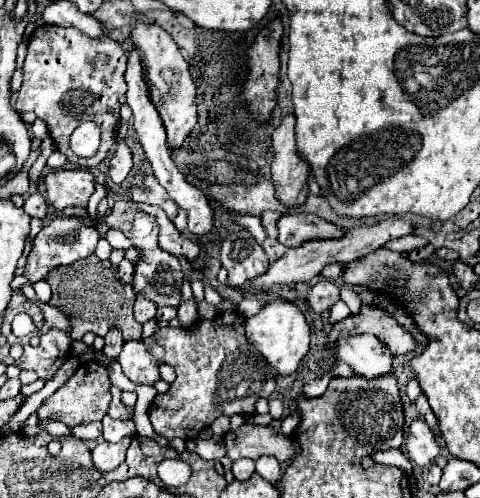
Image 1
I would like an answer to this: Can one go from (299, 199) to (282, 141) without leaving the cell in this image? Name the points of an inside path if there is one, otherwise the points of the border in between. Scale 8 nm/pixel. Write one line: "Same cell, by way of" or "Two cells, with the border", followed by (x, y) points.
Same cell, by way of (299, 200), (296, 202)

